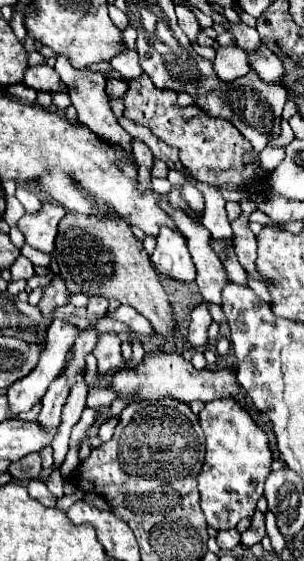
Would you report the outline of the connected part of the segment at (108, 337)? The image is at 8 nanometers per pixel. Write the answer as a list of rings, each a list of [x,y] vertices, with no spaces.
[[[101,334],[93,354],[97,356],[97,376],[99,378],[119,372],[125,362],[121,354],[121,338],[117,334]]]

